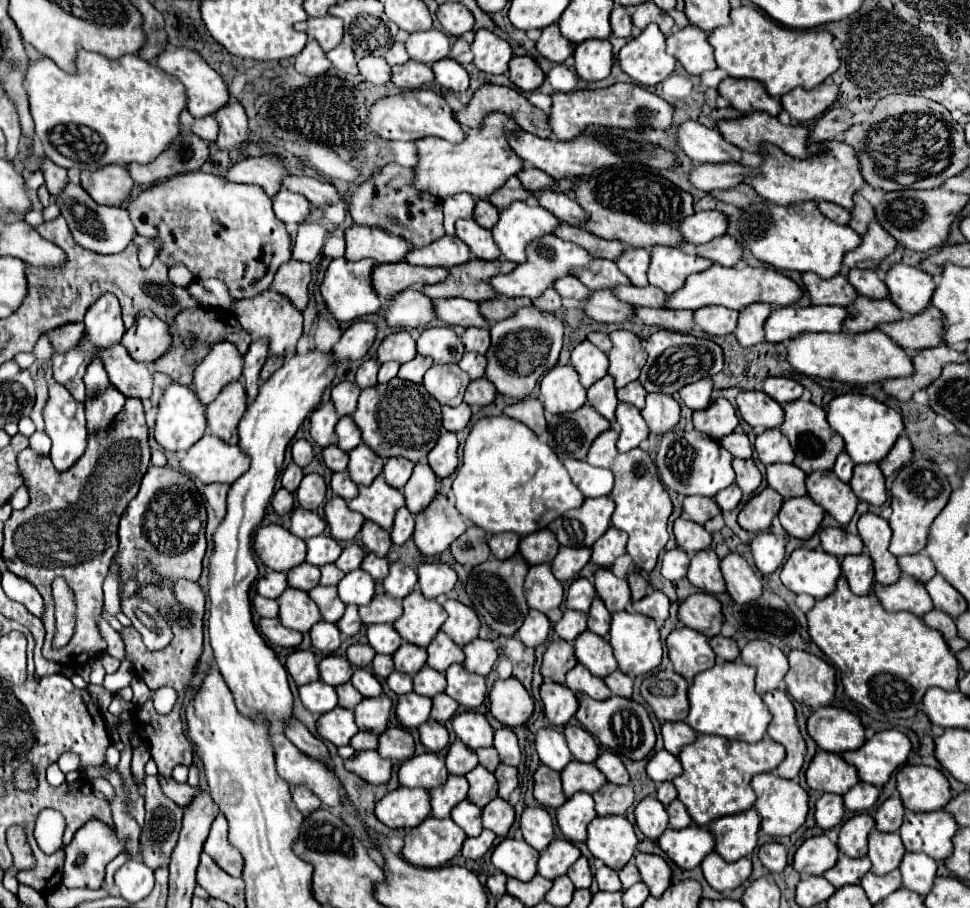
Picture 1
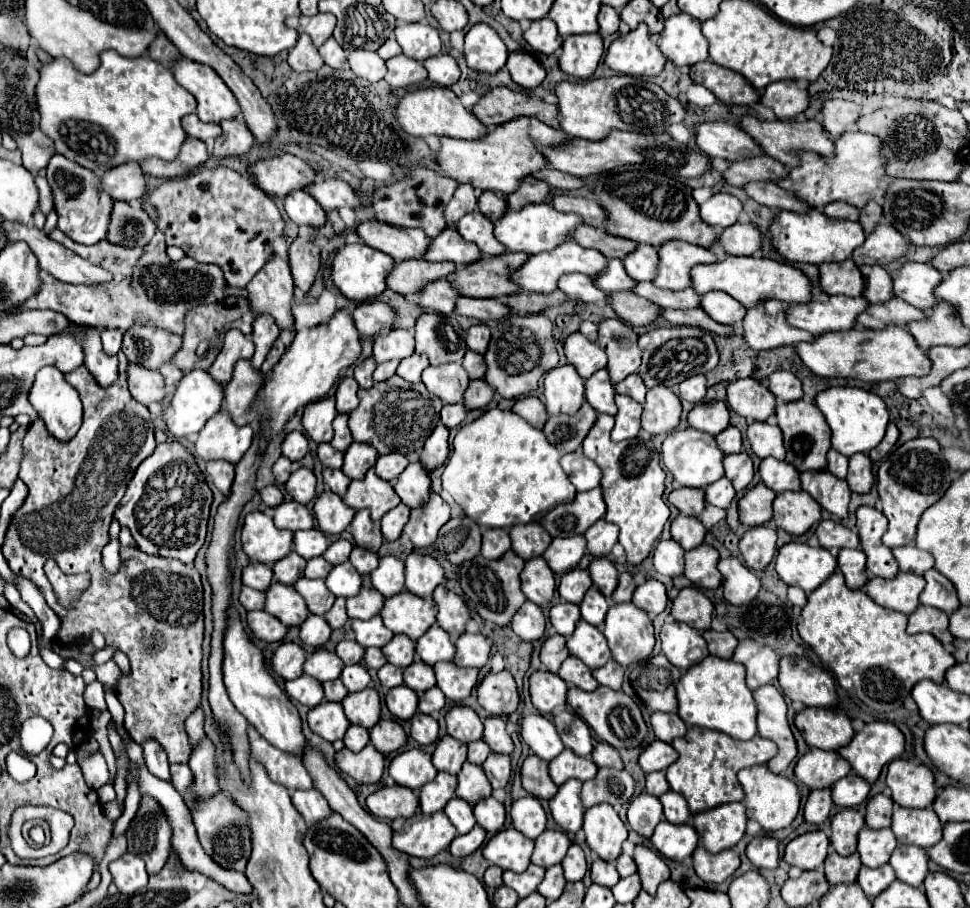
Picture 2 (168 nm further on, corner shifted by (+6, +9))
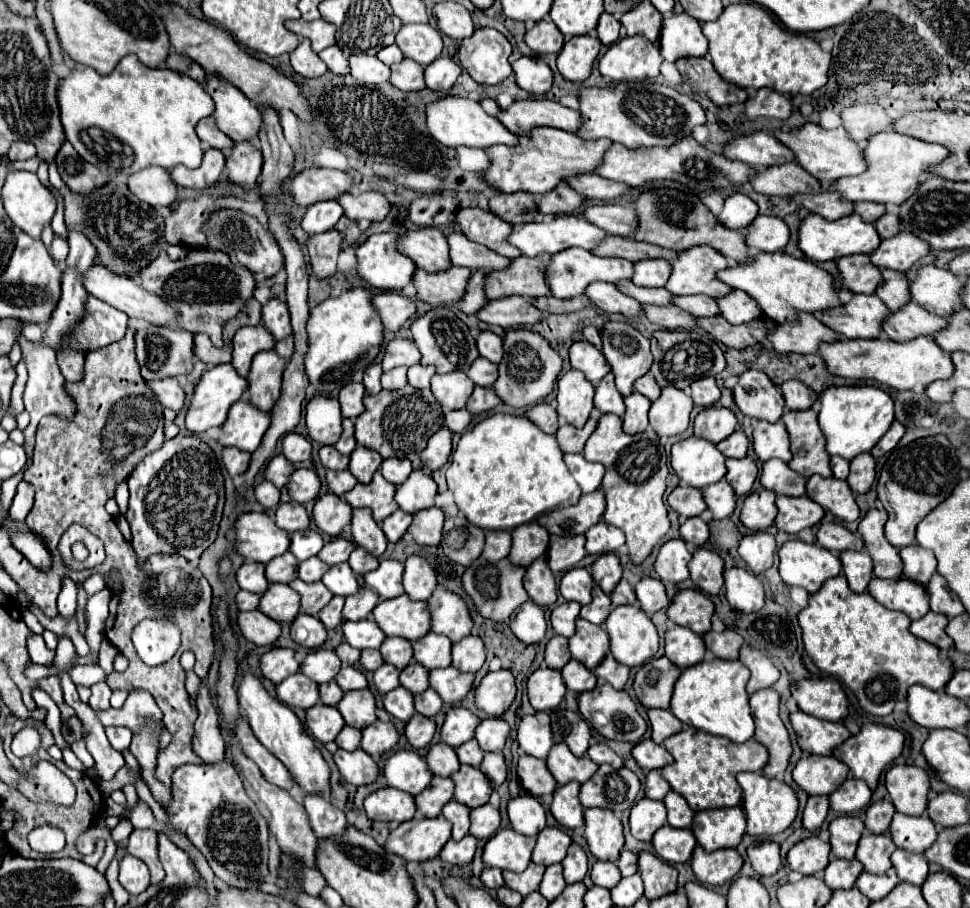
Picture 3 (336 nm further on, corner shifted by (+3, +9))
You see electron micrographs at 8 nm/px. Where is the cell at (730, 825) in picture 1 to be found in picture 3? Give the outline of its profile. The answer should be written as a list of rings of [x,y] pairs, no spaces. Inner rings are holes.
[[[742,807],[698,811],[694,815],[692,831],[698,845],[702,845],[706,851],[738,847],[742,835],[746,833],[746,817]]]

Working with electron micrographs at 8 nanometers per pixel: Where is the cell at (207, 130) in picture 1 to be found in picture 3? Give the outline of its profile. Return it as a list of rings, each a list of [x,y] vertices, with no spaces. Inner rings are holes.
[[[206,117],[202,121],[198,121],[196,125],[196,133],[200,137],[200,141],[208,147],[214,147],[214,149],[220,149],[220,151],[230,151],[234,141],[230,141],[228,135],[224,135],[216,125],[214,125],[214,119],[212,117]]]

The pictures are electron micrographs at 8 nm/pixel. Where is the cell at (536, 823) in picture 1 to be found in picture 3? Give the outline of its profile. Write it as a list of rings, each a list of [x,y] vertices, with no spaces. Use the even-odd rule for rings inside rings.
[[[532,795],[512,799],[508,803],[508,817],[510,817],[512,829],[520,835],[536,837],[546,827],[544,807]]]

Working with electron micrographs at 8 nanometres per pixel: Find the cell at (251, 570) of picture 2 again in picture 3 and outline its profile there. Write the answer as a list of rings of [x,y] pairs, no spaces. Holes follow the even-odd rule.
[[[246,561],[238,571],[236,571],[238,585],[250,593],[262,595],[268,589],[268,581],[264,577],[264,565],[258,565],[256,561]]]

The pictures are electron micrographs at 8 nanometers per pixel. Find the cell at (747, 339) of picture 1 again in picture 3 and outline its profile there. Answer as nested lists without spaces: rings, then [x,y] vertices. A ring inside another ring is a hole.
[[[798,313],[798,321],[778,323],[776,329],[768,333],[768,341],[778,353],[818,353],[818,343],[836,339],[838,335],[810,313]]]

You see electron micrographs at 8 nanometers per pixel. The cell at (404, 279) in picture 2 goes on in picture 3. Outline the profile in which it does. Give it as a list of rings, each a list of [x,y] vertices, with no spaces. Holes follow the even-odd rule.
[[[450,267],[446,273],[426,273],[416,269],[412,285],[416,287],[416,297],[430,305],[448,305],[460,301],[466,289],[470,269]]]

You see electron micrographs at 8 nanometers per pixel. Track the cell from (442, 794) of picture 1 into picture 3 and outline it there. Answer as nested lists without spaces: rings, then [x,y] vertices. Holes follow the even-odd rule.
[[[434,777],[430,787],[416,795],[416,807],[424,817],[438,817],[442,807],[454,797],[454,781],[450,777]]]

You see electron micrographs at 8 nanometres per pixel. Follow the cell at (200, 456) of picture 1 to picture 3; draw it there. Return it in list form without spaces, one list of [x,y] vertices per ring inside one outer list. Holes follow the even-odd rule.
[[[240,399],[228,411],[226,423],[222,425],[222,433],[218,437],[218,445],[236,447],[252,453],[260,441],[264,431],[270,425],[270,415],[258,411],[250,401]]]

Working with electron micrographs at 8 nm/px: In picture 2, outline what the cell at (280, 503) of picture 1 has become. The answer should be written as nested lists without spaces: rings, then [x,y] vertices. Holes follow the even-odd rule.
[[[269,485],[269,487],[263,487],[259,491],[261,495],[261,501],[267,505],[267,507],[277,507],[281,501],[283,501],[283,493],[279,491],[277,485]]]

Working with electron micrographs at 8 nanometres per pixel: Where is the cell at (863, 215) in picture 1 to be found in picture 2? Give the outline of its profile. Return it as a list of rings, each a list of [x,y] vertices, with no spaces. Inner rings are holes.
[[[869,201],[869,205],[865,205],[861,209],[861,217],[859,217],[859,223],[861,227],[865,229],[865,233],[873,233],[873,229],[881,223],[883,219],[883,209],[879,203],[875,201]]]

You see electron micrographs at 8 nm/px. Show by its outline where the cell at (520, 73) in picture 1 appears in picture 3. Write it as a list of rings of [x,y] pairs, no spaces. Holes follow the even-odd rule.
[[[520,57],[512,63],[518,87],[532,95],[544,95],[552,85],[552,71],[540,57]]]

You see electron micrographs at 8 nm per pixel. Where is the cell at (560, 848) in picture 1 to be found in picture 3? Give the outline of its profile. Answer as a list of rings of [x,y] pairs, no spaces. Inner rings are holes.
[[[546,827],[538,833],[538,841],[532,853],[532,861],[540,865],[562,863],[572,839],[558,827]]]

